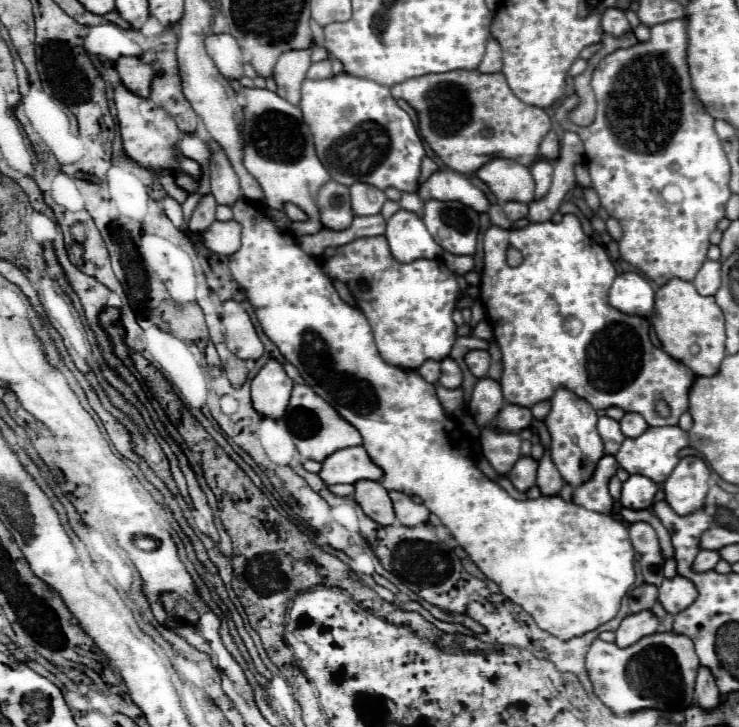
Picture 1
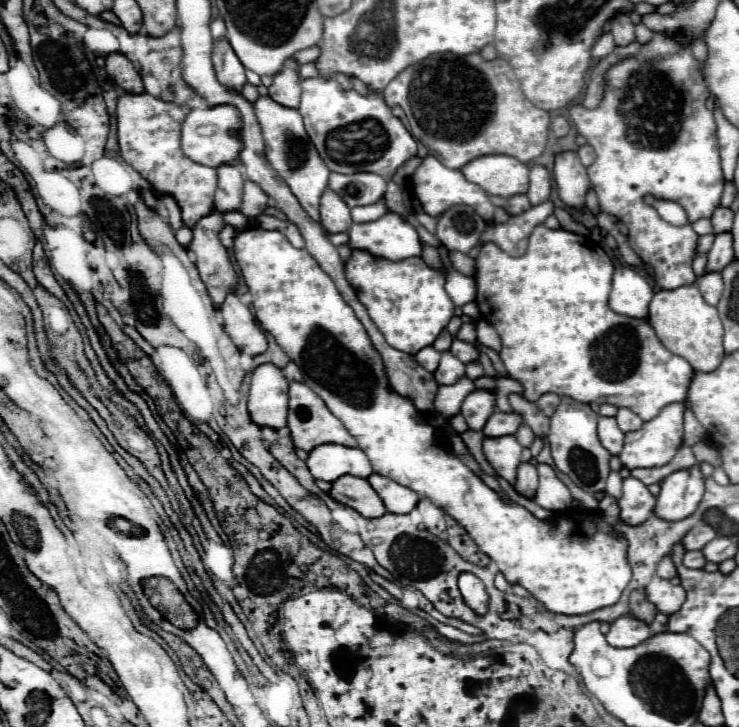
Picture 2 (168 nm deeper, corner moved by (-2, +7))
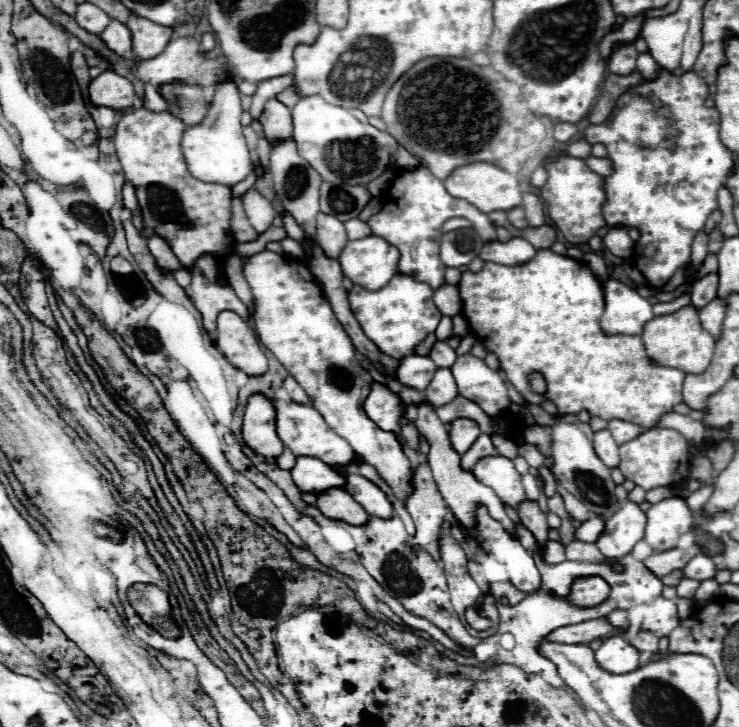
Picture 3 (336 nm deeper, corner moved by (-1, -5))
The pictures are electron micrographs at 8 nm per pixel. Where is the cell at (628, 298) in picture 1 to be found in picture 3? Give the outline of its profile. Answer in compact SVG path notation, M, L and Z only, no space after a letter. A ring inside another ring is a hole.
M609 278L603 284L603 292L605 312L601 318L601 328L605 334L641 334L645 322L655 316L651 302L633 286Z

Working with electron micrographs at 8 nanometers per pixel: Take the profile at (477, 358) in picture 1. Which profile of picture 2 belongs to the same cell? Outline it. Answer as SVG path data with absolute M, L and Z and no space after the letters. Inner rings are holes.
M458 338L452 340L450 352L452 352L458 360L462 360L464 364L466 364L466 362L472 362L472 360L478 360L478 350L474 348L474 344L462 342L462 340L458 340Z

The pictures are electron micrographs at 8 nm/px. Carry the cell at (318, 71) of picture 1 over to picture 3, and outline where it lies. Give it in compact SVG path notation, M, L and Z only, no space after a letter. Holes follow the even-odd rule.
M293 86L287 88L287 90L283 90L283 92L277 96L277 100L281 100L283 104L287 104L289 108L293 108L299 98L301 98L301 92L299 92L297 88L293 88Z

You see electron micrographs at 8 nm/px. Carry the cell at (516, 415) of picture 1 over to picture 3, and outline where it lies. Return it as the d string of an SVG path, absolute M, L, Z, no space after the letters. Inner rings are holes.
M481 434L481 436L475 440L475 444L461 456L461 466L463 466L465 470L471 470L477 460L481 460L481 458L485 458L485 456L493 456L495 452L497 452L497 448L493 446L491 436Z

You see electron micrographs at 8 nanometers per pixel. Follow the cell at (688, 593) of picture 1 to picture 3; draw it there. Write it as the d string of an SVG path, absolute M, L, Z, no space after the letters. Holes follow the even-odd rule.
M657 596L647 606L647 612L645 612L641 628L657 632L657 636L661 638L661 636L669 636L669 632L673 628L677 628L677 624L679 624L679 616L677 616L675 602L667 600L663 596Z

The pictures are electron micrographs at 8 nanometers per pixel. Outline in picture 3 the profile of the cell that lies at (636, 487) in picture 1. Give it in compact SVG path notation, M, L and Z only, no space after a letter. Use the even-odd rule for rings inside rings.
M627 500L609 520L605 532L597 540L597 548L607 558L621 558L645 536L647 516L637 502Z

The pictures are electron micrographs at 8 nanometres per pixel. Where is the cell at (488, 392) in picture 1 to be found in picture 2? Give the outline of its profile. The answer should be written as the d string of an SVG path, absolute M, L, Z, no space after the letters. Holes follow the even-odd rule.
M474 390L470 396L466 396L460 414L466 420L468 430L482 430L486 420L494 412L494 404L496 404L496 394L486 390Z

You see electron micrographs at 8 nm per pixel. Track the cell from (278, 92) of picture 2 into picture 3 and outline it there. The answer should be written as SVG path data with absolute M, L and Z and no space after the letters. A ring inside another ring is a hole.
M271 98L265 104L265 110L259 116L259 122L263 124L263 130L265 130L265 136L269 142L285 140L285 138L291 138L291 134L293 134L291 108L287 108L277 98Z

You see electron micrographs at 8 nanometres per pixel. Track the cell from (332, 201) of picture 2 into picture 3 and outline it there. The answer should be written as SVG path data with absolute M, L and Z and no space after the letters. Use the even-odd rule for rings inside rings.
M319 214L317 216L317 234L315 234L315 242L323 248L323 252L329 258L339 258L341 250L347 244L347 232L341 220L337 220L335 216L329 214Z

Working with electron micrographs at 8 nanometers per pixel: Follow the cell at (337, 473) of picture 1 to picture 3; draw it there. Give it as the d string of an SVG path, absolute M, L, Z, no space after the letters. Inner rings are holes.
M299 456L291 474L301 492L321 494L329 488L343 488L347 484L345 466L331 466L319 458L309 456Z

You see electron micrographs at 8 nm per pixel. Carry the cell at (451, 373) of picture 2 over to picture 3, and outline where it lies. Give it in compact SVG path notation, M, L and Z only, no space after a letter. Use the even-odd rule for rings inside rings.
M439 368L439 370L435 372L429 388L425 390L427 400L429 400L435 408L451 402L457 394L459 394L459 392L457 392L457 382L455 382L455 378L453 378L453 374L451 374L449 368Z

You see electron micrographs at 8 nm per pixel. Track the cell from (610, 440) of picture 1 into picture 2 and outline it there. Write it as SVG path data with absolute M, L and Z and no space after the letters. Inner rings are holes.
M600 418L598 420L598 438L610 454L614 454L614 456L620 454L620 450L624 446L624 432L618 428L614 418Z

